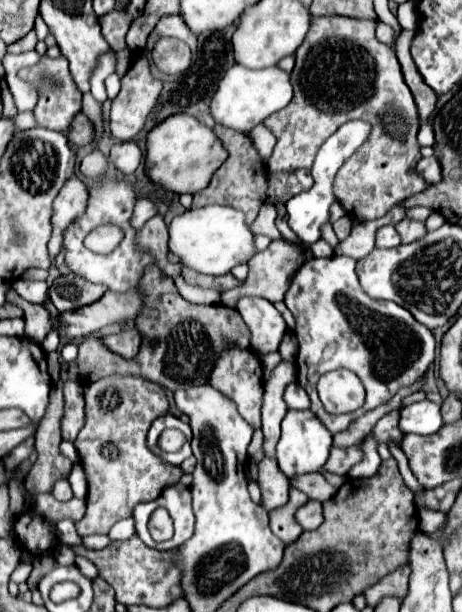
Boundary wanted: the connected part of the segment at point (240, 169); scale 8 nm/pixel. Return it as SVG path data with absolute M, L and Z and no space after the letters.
M218 126L214 128L216 136L220 138L222 146L226 148L228 152L228 158L226 162L216 170L216 176L212 176L212 182L194 194L194 200L192 200L192 208L204 208L208 204L222 204L222 206L232 206L236 210L242 210L244 216L246 216L246 222L248 226L256 220L258 216L258 210L260 206L266 202L266 188L268 188L268 172L266 172L266 166L262 164L258 152L254 150L250 138L246 134L240 134L236 130L228 130L224 126Z

